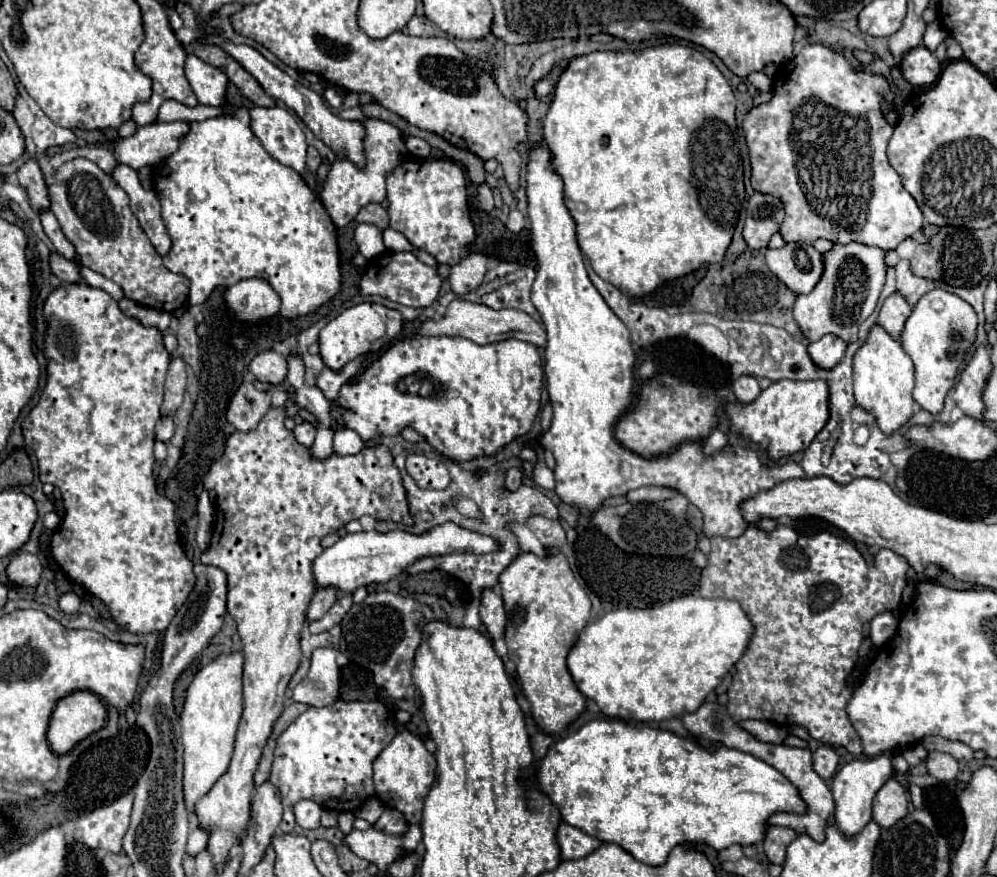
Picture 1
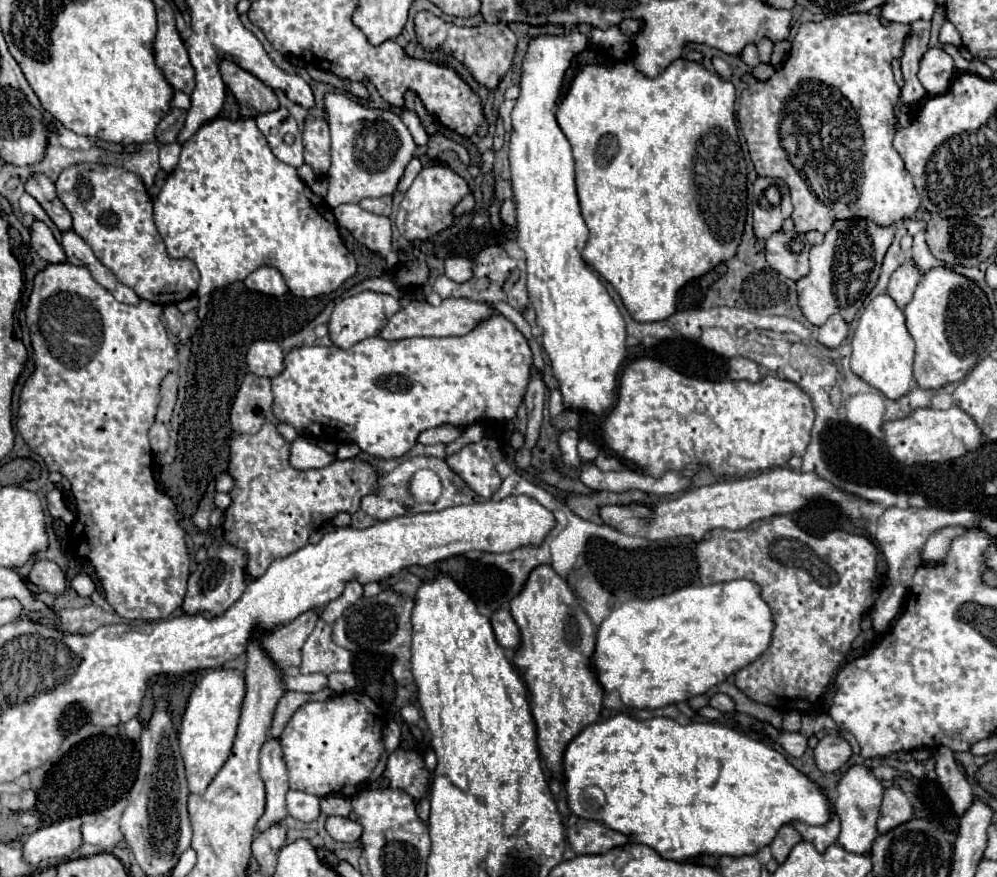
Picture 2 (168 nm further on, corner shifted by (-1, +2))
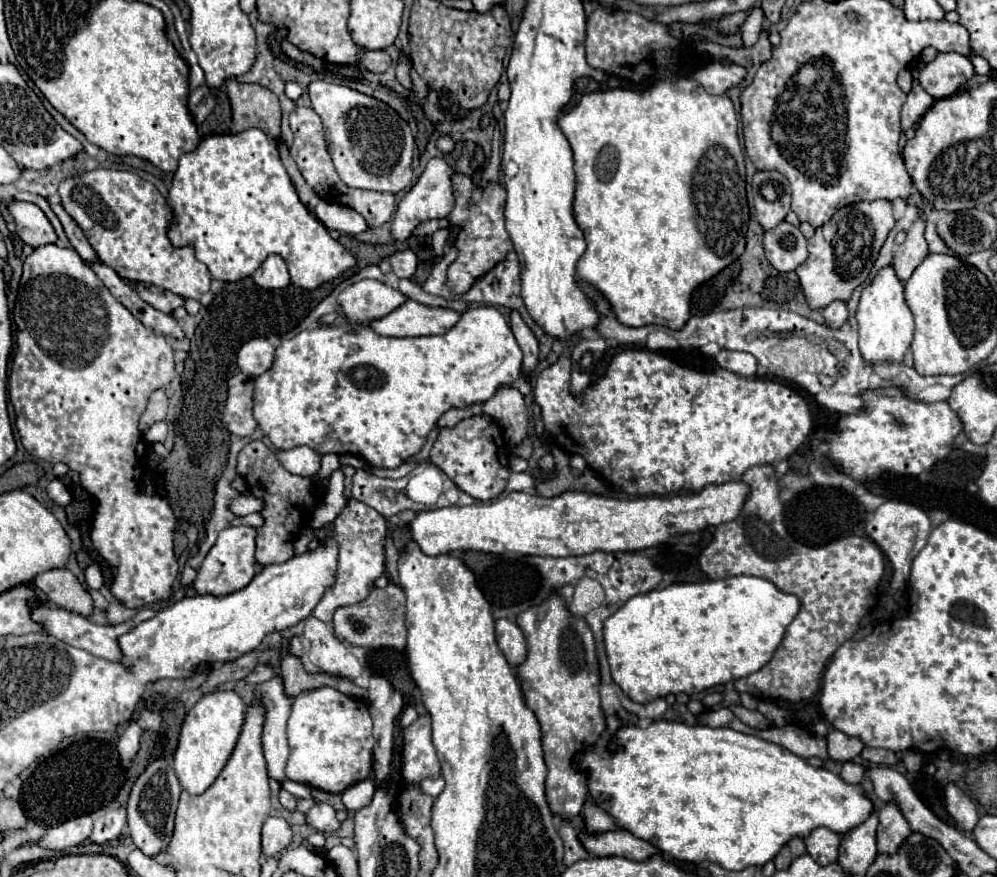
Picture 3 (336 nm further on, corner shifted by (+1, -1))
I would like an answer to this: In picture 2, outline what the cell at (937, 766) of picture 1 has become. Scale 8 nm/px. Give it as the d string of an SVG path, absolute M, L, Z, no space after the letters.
M939 746L933 752L933 758L937 762L935 772L939 776L939 782L947 794L947 798L953 804L953 810L957 812L957 816L963 816L963 812L973 804L973 794L971 794L969 782L965 780L963 772L959 770L959 766L955 762L953 750Z

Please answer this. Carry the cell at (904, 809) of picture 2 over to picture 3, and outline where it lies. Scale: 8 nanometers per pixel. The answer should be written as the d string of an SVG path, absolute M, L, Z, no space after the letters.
M895 801L883 803L879 807L879 827L877 827L877 849L879 853L891 853L903 839L911 835L909 823L903 817L899 805Z

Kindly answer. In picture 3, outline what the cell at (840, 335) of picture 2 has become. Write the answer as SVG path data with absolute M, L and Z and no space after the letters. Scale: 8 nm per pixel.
M831 303L823 309L823 317L827 319L825 325L831 329L841 329L847 321L847 305L845 303Z

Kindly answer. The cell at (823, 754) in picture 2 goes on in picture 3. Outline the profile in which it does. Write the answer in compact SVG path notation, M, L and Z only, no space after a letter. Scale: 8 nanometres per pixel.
M833 729L827 735L827 753L831 761L839 761L839 763L853 761L859 757L861 749L863 749L863 743L859 739L851 739L841 731Z

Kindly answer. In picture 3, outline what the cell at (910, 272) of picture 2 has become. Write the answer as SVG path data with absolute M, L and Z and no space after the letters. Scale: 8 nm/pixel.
M921 217L907 231L907 241L903 245L899 245L895 251L893 269L895 269L895 275L901 283L907 283L909 277L913 275L913 271L919 267L919 263L923 263L923 259L929 255L927 243L923 239L923 229L925 229L925 223Z

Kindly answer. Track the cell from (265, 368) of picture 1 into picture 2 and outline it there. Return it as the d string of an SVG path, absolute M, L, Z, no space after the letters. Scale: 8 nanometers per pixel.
M257 340L249 346L245 362L249 366L249 370L257 376L265 376L265 378L273 378L277 374L283 372L283 350L271 342L271 340Z

